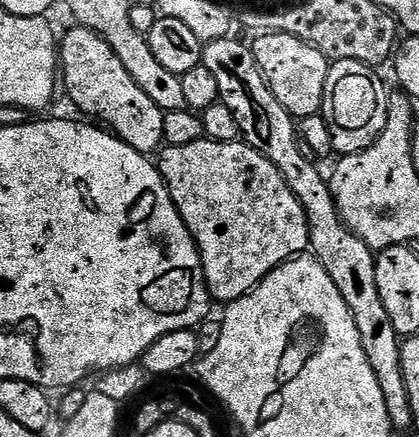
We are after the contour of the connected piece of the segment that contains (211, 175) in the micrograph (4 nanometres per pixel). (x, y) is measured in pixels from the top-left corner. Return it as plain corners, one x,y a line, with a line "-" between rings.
205,138
190,146
165,147
159,153
158,167
182,222
186,222
196,239
200,264
204,267
204,281
213,301
221,300
224,306
231,304
253,292
278,266
309,251
308,219
302,202
292,193
277,168
248,144
227,144

